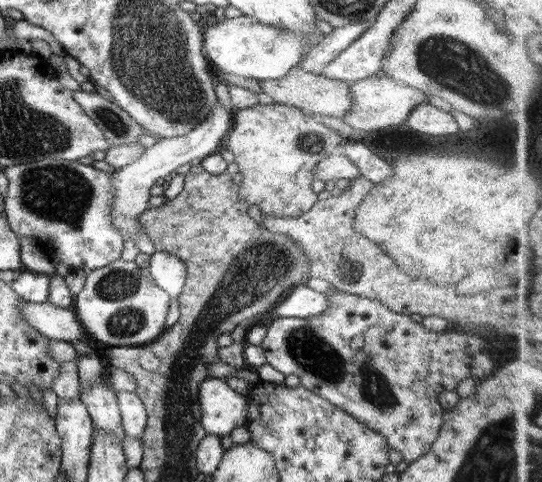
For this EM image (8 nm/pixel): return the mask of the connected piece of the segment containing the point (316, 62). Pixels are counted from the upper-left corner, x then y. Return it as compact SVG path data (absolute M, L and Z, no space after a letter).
M364 20L352 23L342 28L334 28L330 34L324 36L315 46L312 46L304 57L300 57L299 67L314 75L323 75L326 66L342 53L372 22Z

